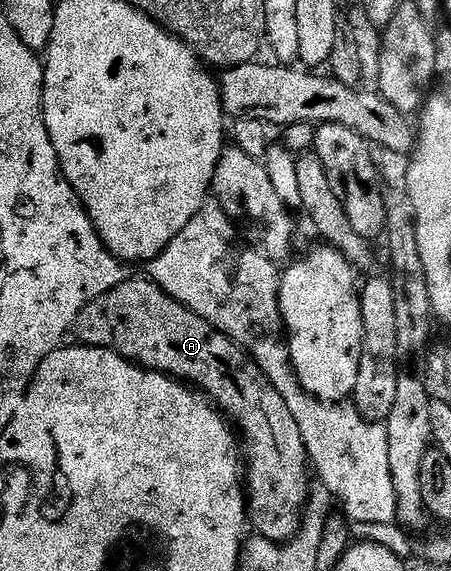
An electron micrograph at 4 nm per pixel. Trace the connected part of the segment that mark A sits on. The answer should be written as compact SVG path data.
M144 276L129 277L110 292L85 304L83 312L76 317L74 334L80 337L77 339L85 346L113 350L146 370L168 374L171 378L191 384L197 391L207 394L217 410L242 435L242 458L246 463L246 501L251 529L259 537L279 543L290 542L295 534L300 533L300 524L310 497L310 463L306 444L302 440L302 432L298 429L294 415L290 413L290 408L286 408L286 400L282 400L278 388L270 384L270 380L264 375L264 369L246 350L215 330L190 307L171 298L157 282Z

